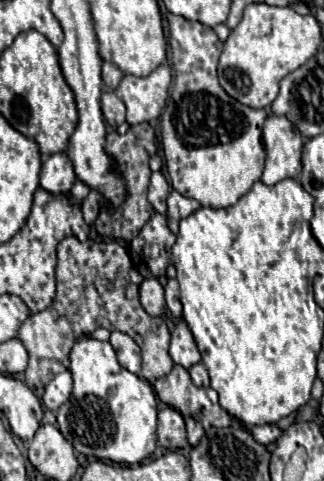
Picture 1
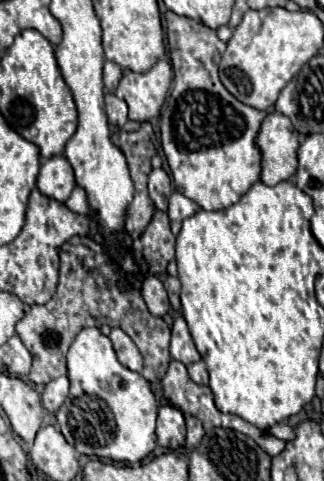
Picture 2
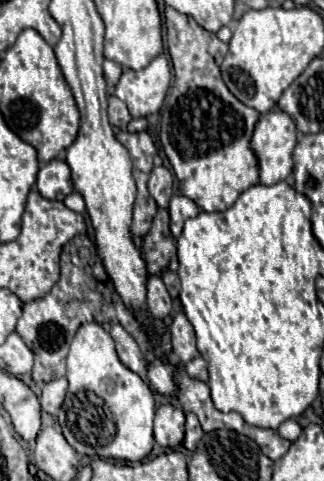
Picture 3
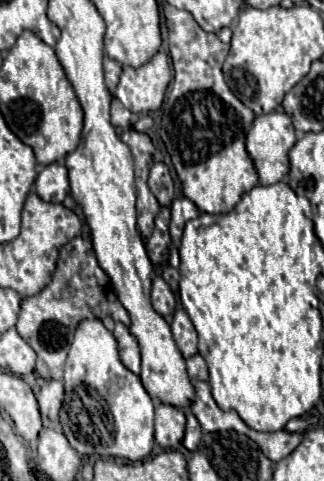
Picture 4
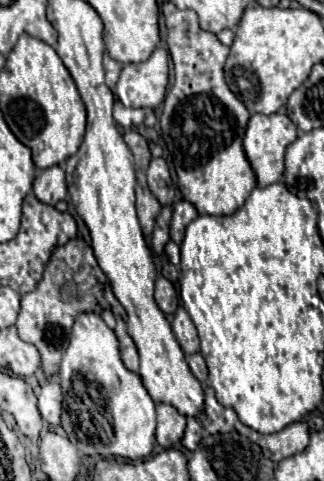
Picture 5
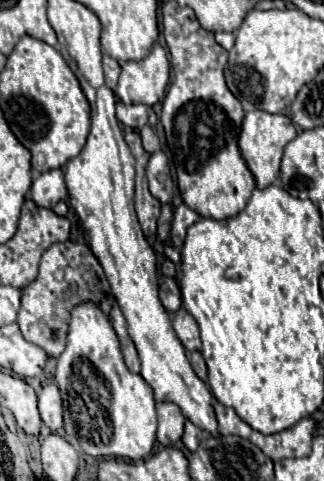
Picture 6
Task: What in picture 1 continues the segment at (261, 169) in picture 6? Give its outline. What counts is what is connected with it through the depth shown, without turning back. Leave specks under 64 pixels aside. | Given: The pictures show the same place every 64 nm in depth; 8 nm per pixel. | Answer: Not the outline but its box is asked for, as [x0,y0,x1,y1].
[262,114,304,186]

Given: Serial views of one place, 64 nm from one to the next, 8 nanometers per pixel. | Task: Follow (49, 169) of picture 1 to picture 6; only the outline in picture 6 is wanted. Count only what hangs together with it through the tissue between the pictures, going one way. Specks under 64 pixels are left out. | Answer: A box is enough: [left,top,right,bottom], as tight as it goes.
[32,170,66,208]

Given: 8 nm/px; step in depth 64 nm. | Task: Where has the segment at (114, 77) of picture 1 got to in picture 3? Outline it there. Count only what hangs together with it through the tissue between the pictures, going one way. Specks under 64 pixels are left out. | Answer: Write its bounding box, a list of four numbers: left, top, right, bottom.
[104,60,122,94]

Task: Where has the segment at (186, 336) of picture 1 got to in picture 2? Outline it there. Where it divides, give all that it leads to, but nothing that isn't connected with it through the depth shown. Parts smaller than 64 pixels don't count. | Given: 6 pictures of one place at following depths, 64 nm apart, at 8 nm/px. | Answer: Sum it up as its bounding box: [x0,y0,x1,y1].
[170,316,200,364]

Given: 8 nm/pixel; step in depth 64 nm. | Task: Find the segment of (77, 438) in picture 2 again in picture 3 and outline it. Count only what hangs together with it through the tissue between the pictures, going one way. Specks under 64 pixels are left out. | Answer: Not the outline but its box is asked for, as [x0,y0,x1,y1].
[58,322,154,460]

